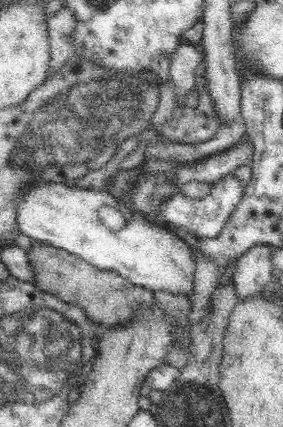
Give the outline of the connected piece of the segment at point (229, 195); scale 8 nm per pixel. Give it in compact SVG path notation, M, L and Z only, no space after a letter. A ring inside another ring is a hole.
M227 175L222 180L212 183L211 192L206 198L190 200L178 193L162 202L156 212L158 212L157 215L161 215L163 220L186 228L189 232L196 234L198 238L217 238L223 232L225 224L229 222L231 214L235 212L243 194L243 182L232 178L232 175Z

